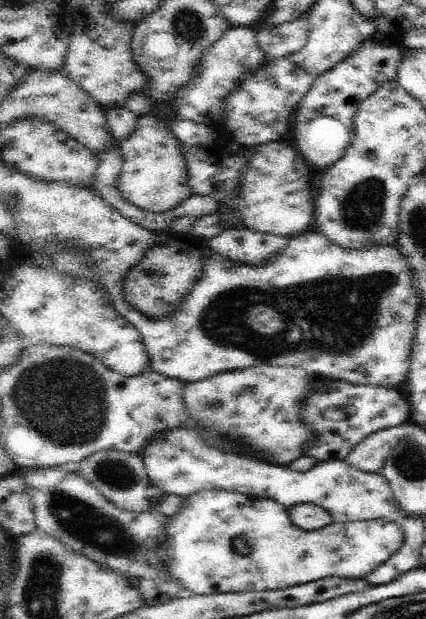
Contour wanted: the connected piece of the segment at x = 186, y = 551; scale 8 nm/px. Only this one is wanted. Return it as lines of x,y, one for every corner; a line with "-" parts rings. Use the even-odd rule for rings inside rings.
213,489
187,496
188,504
184,510
172,517
168,526
168,551
171,553
171,559
168,561
170,573
186,588
186,594
225,594
229,592
261,592
262,590
281,590
284,588
293,588
304,584
311,584
318,580
328,579
329,577
343,577
350,579
364,579
371,573
374,573
382,564
385,564
391,557
394,557
404,545
404,531
401,523
391,522
385,518
379,520
368,520
361,522
336,522
326,529
315,532
307,532
300,529
292,521
290,509
284,507
279,501
270,498
259,498
240,492
225,491
225,489
-
244,538
252,543
252,553
243,554
236,547
236,540

